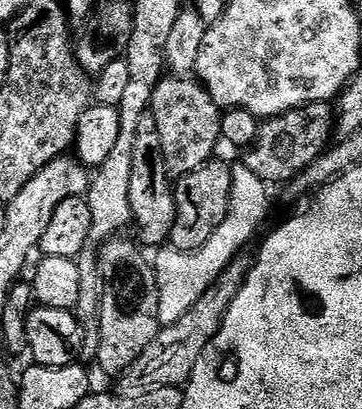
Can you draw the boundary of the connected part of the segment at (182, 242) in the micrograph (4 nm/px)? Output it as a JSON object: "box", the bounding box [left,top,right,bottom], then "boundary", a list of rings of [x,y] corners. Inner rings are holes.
{"box":[169,157,233,251],"boundary":[[[214,157],[199,169],[180,176],[176,180],[173,200],[175,201],[175,225],[169,234],[169,243],[177,251],[198,251],[211,241],[215,229],[223,225],[227,209],[231,205],[231,173],[233,167],[220,157]]]}

